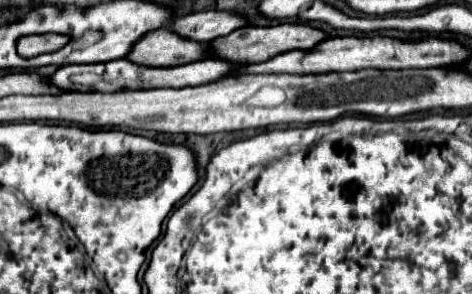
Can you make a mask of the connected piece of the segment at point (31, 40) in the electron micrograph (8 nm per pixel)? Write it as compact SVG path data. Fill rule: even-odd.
M31 35L31 37L21 37L19 39L19 55L21 57L33 57L39 53L49 53L59 47L63 47L69 41L69 37L63 35Z

